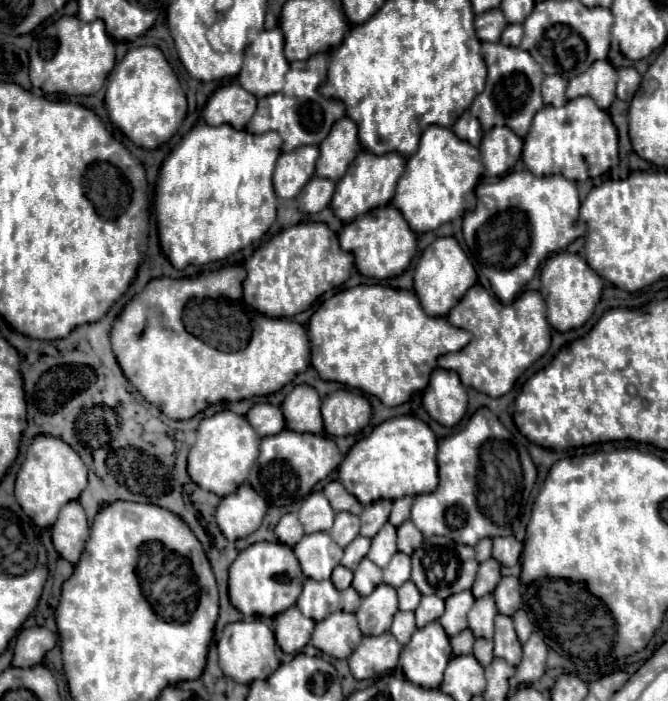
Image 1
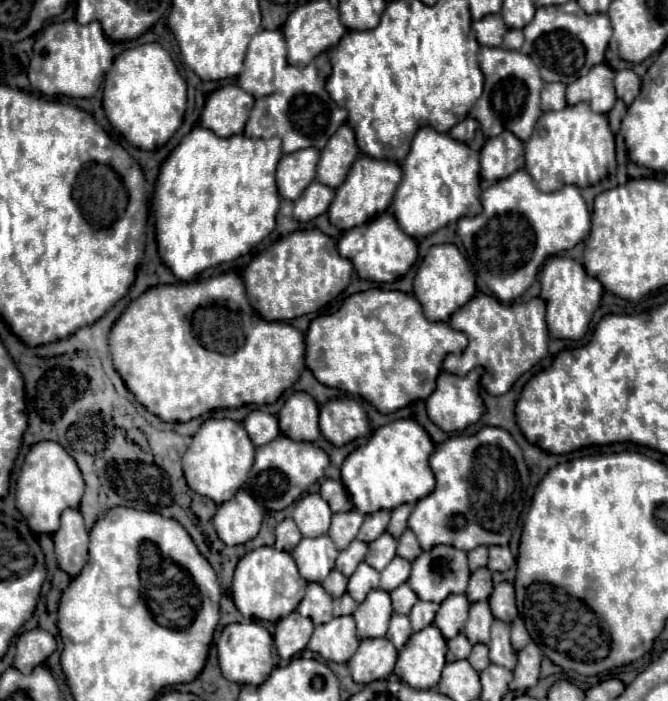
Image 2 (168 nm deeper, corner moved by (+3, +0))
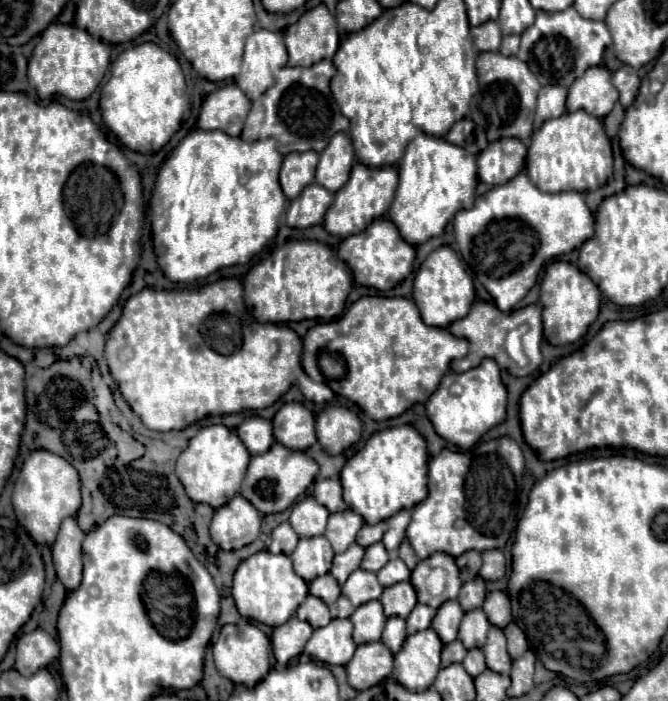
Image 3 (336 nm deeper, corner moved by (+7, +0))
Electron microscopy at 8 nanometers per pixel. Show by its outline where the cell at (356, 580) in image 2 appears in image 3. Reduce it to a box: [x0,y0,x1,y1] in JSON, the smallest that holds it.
[341,569,381,607]

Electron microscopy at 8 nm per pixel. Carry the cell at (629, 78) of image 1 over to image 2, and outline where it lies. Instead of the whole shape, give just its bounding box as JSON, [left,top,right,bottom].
[615,69,641,105]

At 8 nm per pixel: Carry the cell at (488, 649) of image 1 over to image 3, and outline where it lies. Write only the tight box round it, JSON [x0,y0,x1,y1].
[463,649,487,677]

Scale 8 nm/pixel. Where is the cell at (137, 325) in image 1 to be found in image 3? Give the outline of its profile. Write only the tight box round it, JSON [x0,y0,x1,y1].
[105,278,303,431]

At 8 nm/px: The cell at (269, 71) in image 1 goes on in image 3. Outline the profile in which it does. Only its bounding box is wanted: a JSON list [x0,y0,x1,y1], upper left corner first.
[237,29,287,101]

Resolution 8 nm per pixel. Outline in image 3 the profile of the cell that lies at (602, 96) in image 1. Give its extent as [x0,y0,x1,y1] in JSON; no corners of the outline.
[567,65,619,119]

